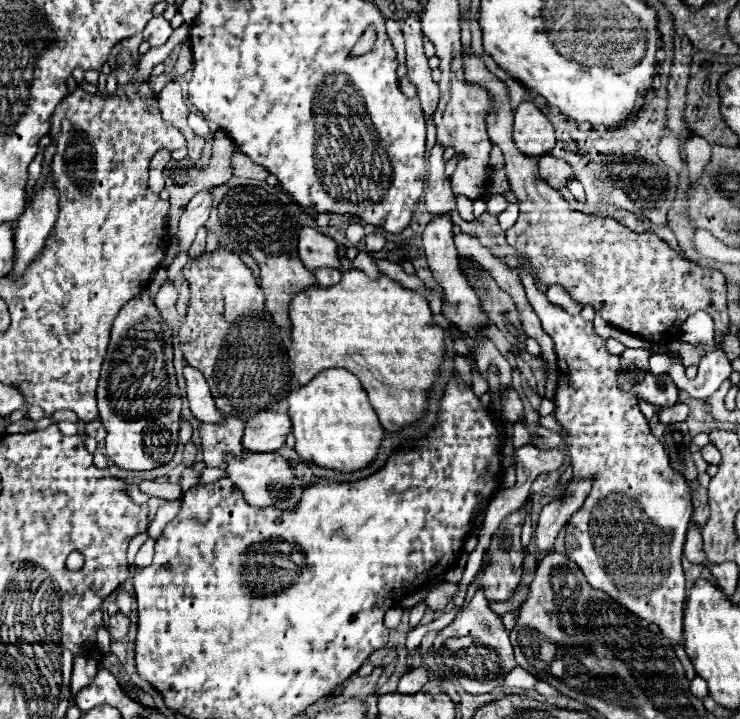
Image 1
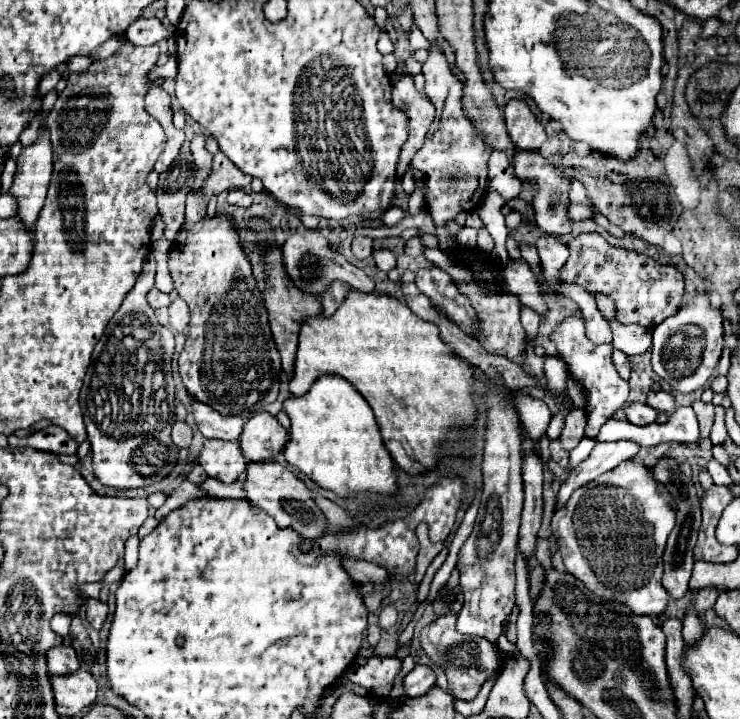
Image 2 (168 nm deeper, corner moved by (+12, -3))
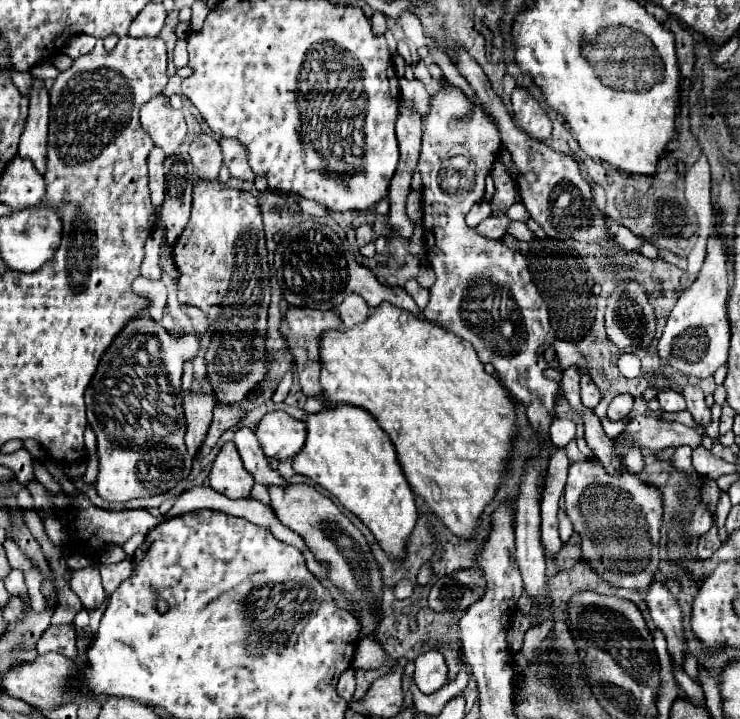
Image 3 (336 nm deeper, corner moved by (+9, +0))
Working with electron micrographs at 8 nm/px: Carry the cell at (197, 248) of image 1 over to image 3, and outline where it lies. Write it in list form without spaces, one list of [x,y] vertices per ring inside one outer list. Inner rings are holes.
[[[201,133],[189,149],[191,161],[195,165],[197,177],[199,179],[215,179],[219,175],[219,167],[223,161],[221,149],[219,149],[219,141],[215,141],[211,135]]]

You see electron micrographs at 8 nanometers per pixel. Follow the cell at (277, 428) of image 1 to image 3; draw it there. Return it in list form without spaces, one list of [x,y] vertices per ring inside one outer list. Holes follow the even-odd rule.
[[[271,411],[261,419],[255,435],[267,457],[287,461],[303,449],[307,427],[305,421],[293,419],[285,411]]]

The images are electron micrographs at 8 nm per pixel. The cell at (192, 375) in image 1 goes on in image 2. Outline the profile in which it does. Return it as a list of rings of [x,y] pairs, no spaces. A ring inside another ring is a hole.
[[[190,396],[190,406],[192,406],[194,422],[202,432],[202,436],[220,438],[220,440],[238,440],[244,428],[244,420],[240,416],[234,416],[234,418],[220,416],[216,410],[208,408],[208,404],[200,404],[200,400],[192,396]]]

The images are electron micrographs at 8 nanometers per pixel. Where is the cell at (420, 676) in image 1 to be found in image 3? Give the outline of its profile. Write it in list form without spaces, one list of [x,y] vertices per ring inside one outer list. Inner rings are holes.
[[[427,651],[415,659],[415,685],[421,693],[431,695],[447,683],[447,663],[439,651]]]

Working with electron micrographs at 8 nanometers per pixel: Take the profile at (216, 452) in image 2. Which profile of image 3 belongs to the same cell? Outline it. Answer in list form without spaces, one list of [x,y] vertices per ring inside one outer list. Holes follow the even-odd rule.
[[[233,443],[223,445],[223,449],[219,451],[219,455],[211,467],[209,481],[217,493],[227,495],[229,499],[251,497],[251,489],[255,485],[253,477],[245,471],[243,461]]]

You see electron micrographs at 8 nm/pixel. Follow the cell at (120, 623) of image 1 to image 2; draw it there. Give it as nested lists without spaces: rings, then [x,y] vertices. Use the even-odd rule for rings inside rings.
[[[88,600],[88,604],[86,604],[86,616],[88,616],[90,624],[96,630],[100,630],[102,624],[104,624],[104,620],[106,620],[106,616],[108,616],[108,606],[104,602],[100,602],[100,600]]]

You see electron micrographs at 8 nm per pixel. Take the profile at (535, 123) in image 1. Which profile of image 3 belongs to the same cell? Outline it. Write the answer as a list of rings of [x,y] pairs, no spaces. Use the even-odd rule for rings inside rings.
[[[515,87],[511,93],[513,101],[513,119],[515,123],[537,141],[547,141],[551,135],[551,119],[535,101],[535,97],[525,87]]]

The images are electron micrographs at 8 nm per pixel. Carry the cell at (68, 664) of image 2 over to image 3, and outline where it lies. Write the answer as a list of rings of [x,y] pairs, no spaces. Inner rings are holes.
[[[67,623],[67,625],[49,625],[43,633],[41,639],[37,641],[37,653],[61,653],[69,659],[77,657],[77,645],[75,645],[75,625]]]

